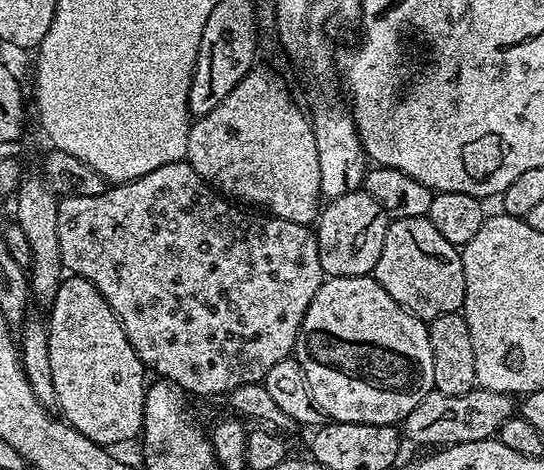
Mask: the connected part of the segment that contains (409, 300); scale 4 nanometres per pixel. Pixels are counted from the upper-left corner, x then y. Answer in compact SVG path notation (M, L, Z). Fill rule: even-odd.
M428 217L390 221L383 240L383 252L375 264L372 277L385 289L387 296L391 296L391 300L422 320L458 313L465 305L461 250L443 240L443 236L439 236L439 228L435 228Z

